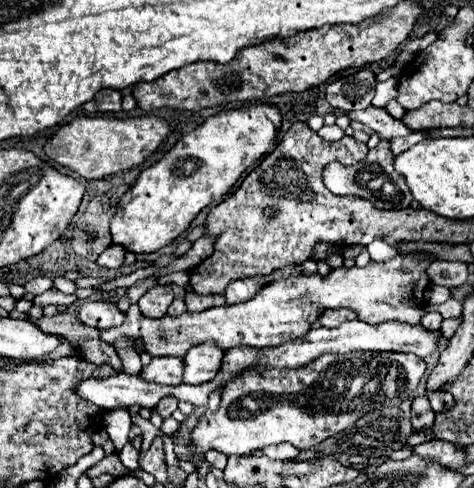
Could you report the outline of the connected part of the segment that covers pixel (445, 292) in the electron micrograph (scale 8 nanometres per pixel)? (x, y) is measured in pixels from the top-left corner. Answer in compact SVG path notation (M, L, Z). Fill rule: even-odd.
M433 285L430 290L429 303L431 304L444 303L451 296L449 289L443 286Z

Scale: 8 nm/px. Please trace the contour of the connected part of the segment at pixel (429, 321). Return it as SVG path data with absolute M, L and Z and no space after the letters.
M427 312L427 314L423 316L423 328L429 330L429 332L431 332L431 330L439 330L441 322L443 322L443 318L441 318L439 312Z

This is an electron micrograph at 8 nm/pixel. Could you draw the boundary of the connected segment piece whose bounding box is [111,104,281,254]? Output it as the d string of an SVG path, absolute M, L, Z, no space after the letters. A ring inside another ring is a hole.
M257 104L257 106L247 106L239 110L227 110L221 112L205 124L197 126L189 134L185 134L159 162L153 166L145 168L137 182L125 192L125 196L119 202L119 208L111 220L111 244L121 244L127 252L133 254L149 254L165 248L171 244L177 236L181 236L189 224L205 206L219 204L223 196L231 192L235 182L267 152L275 148L275 138L277 130L281 126L281 114L275 106L267 104Z

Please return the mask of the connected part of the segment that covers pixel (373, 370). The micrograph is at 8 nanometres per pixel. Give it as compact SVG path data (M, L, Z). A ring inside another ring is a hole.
M349 352L349 354L325 354L325 356L319 356L313 364L305 364L305 368L285 368L285 370L277 370L277 368L263 368L261 372L241 372L241 376L233 382L229 382L223 390L223 398L221 398L221 406L217 412L205 412L203 416L199 416L197 420L197 426L193 428L193 432L189 434L189 442L191 442L191 454L207 454L209 450L217 450L221 454L227 454L227 456L245 456L245 454L251 454L253 450L261 450L269 444L281 444L281 442L289 442L293 444L295 448L299 450L309 450L317 444L321 444L323 440L327 440L329 436L353 426L365 412L369 410L375 410L375 408L383 408L383 406L393 406L393 404L401 404L403 400L411 398L421 376L425 372L425 362L417 356L411 356L411 354L399 354L399 352Z

